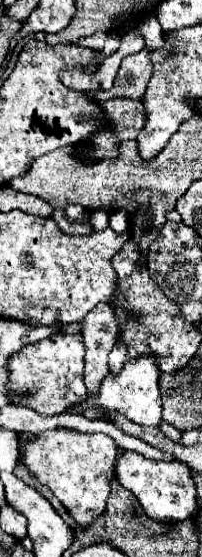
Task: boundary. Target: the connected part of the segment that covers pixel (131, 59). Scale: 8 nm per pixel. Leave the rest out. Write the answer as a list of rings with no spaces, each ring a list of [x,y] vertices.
[[[141,49],[135,55],[129,55],[121,61],[121,67],[117,71],[115,83],[109,91],[97,91],[97,99],[111,99],[111,97],[131,97],[141,99],[147,87],[147,81],[152,76],[151,51]]]

